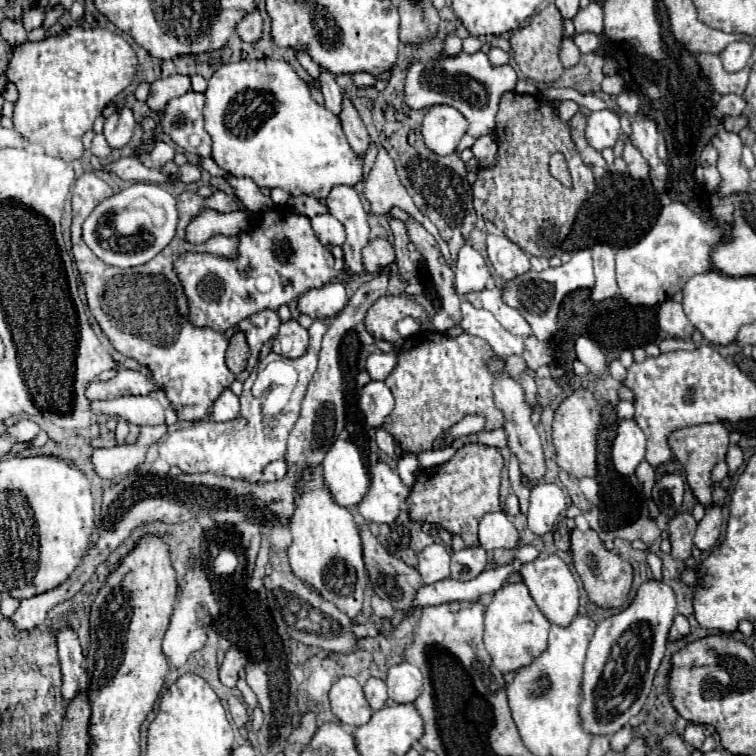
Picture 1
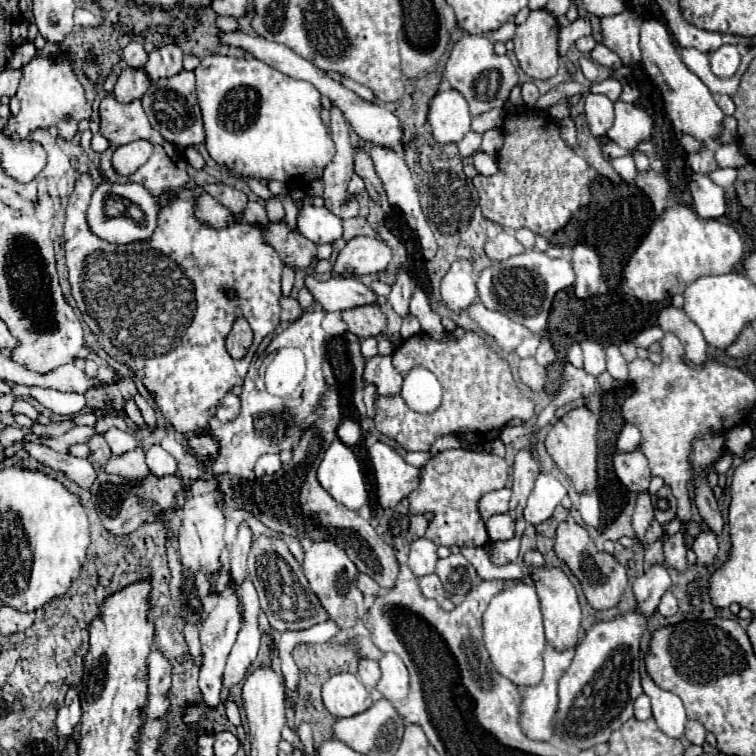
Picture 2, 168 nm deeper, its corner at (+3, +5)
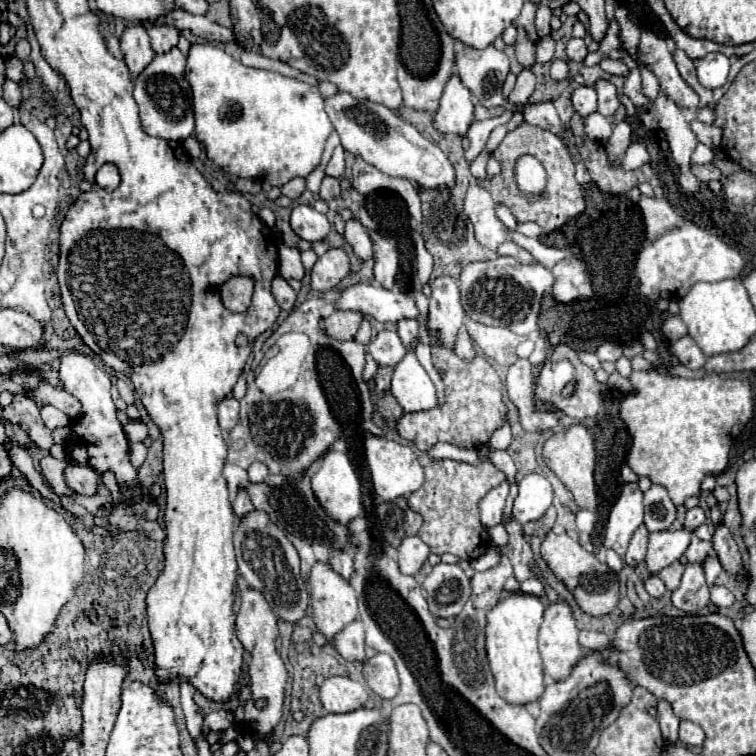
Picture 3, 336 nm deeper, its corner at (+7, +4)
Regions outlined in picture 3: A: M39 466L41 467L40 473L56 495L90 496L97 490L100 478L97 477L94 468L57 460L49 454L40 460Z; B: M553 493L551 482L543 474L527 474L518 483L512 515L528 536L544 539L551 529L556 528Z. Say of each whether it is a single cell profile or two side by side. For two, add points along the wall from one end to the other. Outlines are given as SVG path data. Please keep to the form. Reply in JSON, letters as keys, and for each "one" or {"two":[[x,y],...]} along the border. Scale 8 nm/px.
{"A":{"two":[[66,461],[63,479],[71,493]]},"B":{"two":[[552,505],[538,519],[528,521],[522,525]]}}

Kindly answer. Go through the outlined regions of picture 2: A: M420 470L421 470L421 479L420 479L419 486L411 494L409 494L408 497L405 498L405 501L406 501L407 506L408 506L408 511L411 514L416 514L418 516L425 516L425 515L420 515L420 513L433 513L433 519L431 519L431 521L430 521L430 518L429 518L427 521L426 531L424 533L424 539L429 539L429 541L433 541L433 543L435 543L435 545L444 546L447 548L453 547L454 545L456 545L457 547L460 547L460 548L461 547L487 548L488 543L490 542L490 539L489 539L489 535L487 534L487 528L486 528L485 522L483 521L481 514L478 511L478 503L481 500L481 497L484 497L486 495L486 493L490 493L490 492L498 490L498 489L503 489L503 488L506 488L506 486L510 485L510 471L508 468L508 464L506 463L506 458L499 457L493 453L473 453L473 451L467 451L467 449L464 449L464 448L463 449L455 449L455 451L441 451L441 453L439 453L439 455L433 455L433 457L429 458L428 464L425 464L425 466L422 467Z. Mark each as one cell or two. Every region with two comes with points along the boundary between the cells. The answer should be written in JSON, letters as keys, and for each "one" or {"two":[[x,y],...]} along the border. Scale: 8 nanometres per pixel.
{"A":"one"}

